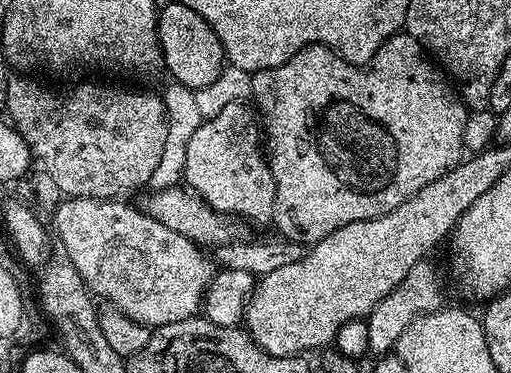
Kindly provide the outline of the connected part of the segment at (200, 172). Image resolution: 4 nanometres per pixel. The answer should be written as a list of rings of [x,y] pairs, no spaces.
[[[232,103],[224,107],[220,115],[205,118],[202,125],[196,127],[192,139],[188,139],[188,155],[184,155],[182,176],[190,192],[198,194],[206,204],[211,205],[220,214],[241,219],[243,222],[269,222],[274,216],[276,183],[267,154],[264,152],[263,142],[260,140],[260,125],[256,120],[255,110],[249,104]]]

